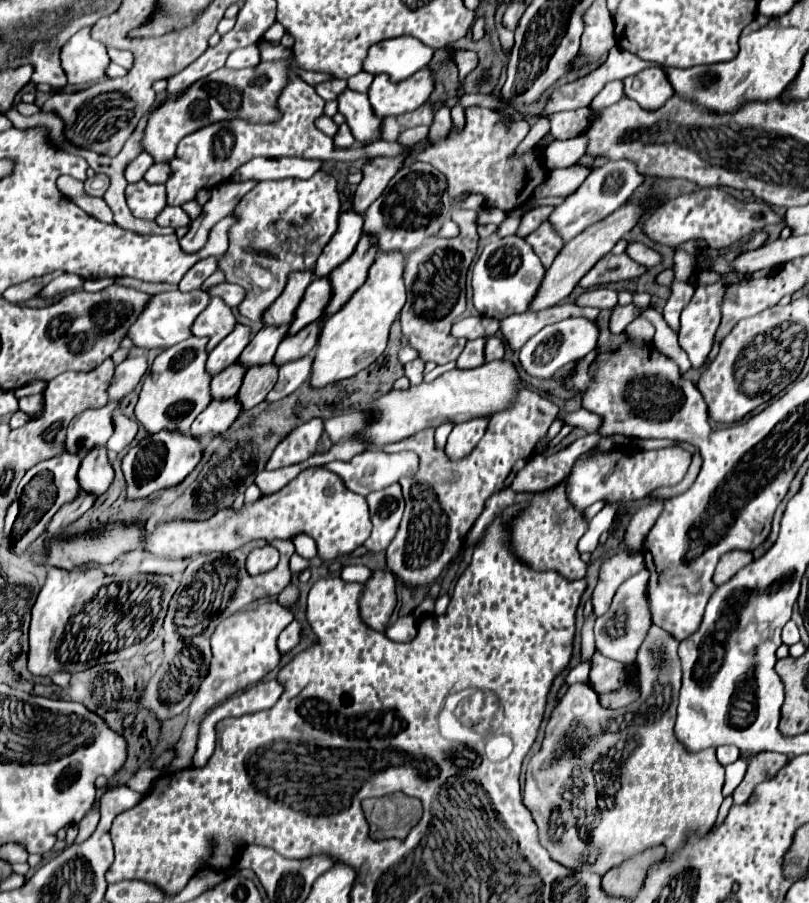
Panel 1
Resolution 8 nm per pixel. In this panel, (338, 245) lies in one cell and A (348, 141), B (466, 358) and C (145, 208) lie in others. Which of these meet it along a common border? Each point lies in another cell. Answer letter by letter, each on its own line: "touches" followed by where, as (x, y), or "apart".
A: apart
B: apart
C: apart

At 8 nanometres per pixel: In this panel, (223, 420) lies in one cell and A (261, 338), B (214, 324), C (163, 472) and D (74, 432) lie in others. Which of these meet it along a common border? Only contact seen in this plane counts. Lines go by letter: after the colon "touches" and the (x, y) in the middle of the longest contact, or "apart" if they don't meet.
A: apart
B: apart
C: touches (193, 436)
D: apart

